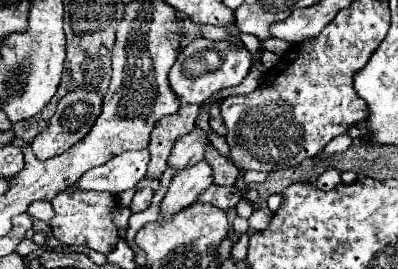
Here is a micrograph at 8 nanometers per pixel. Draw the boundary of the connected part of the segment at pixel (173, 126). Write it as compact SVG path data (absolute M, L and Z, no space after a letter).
M181 103L177 113L173 113L171 117L159 119L159 123L155 125L155 129L151 133L151 141L147 147L151 159L149 159L149 169L147 169L145 179L159 181L163 177L163 173L167 169L167 157L171 153L171 147L175 145L175 141L181 135L187 135L189 129L195 129L197 109L199 109L199 105Z

